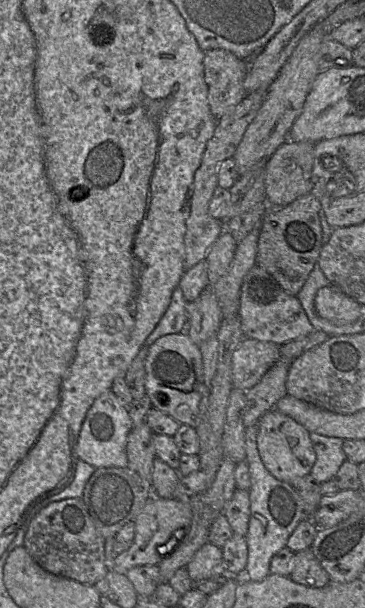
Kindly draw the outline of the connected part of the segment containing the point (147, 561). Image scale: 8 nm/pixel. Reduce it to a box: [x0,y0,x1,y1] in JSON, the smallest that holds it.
[110,497,192,572]

